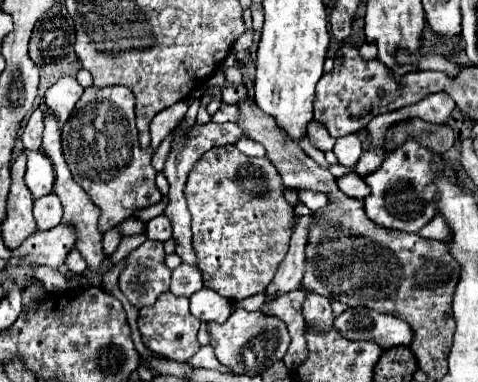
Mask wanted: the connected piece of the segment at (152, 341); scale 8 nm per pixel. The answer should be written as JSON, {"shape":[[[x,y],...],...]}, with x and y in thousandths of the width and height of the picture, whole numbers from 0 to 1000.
{"shape":[[[343,764],[326,785],[322,801],[293,806],[289,859],[293,859],[293,874],[305,880],[310,911],[322,927],[335,927],[343,937],[356,937],[356,942],[368,942],[368,948],[389,948],[393,937],[402,937],[410,927],[410,916],[418,916],[418,901],[410,895],[418,838],[397,822],[393,780],[372,780],[360,764]]]}

